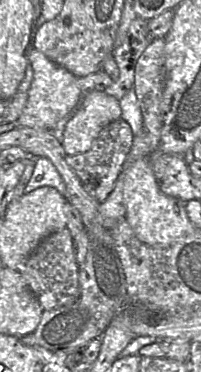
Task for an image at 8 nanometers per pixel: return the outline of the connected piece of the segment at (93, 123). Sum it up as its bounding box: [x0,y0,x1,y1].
[64,90,120,155]

